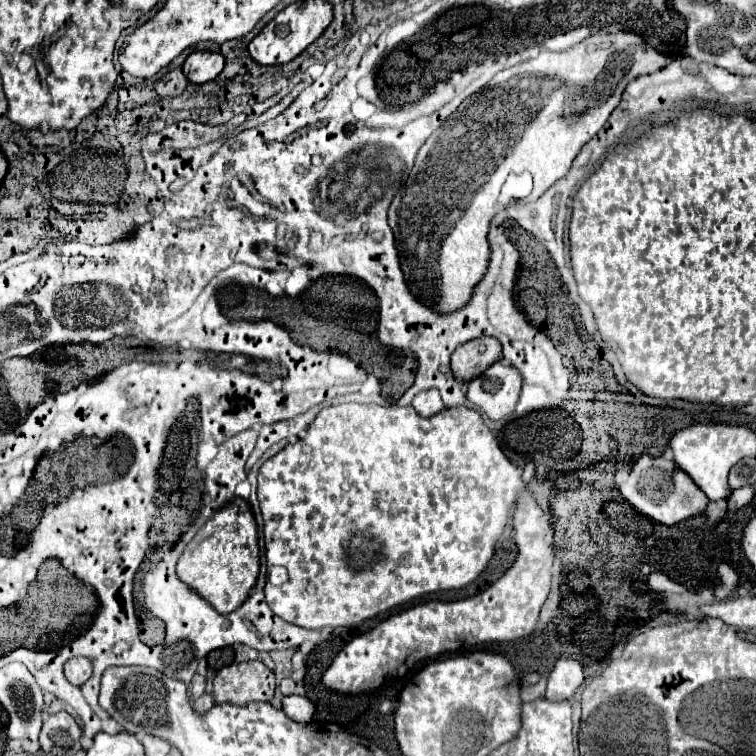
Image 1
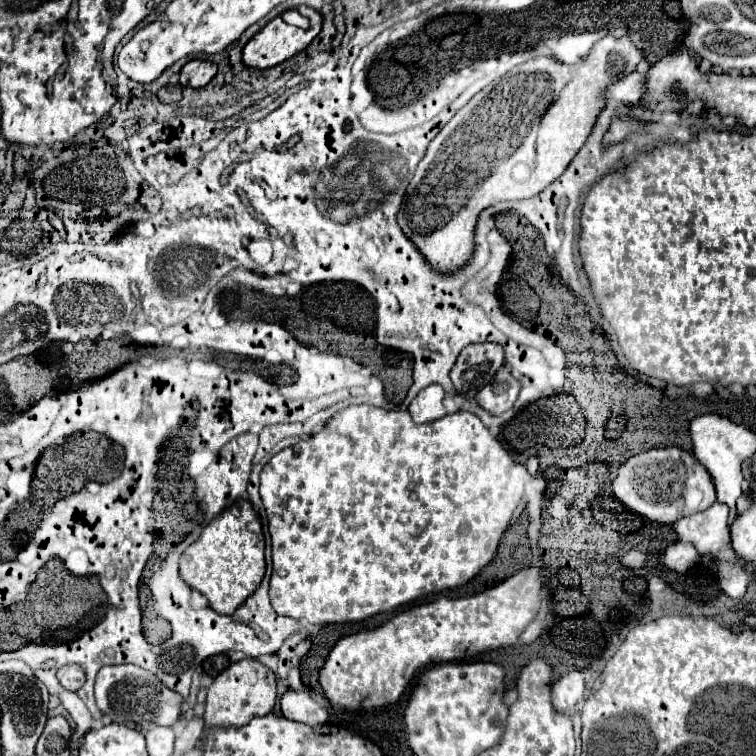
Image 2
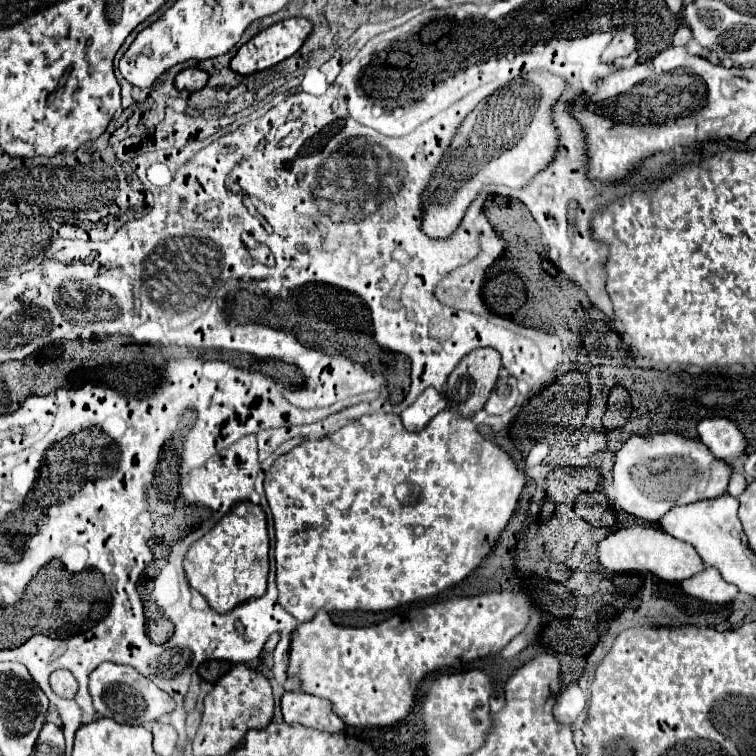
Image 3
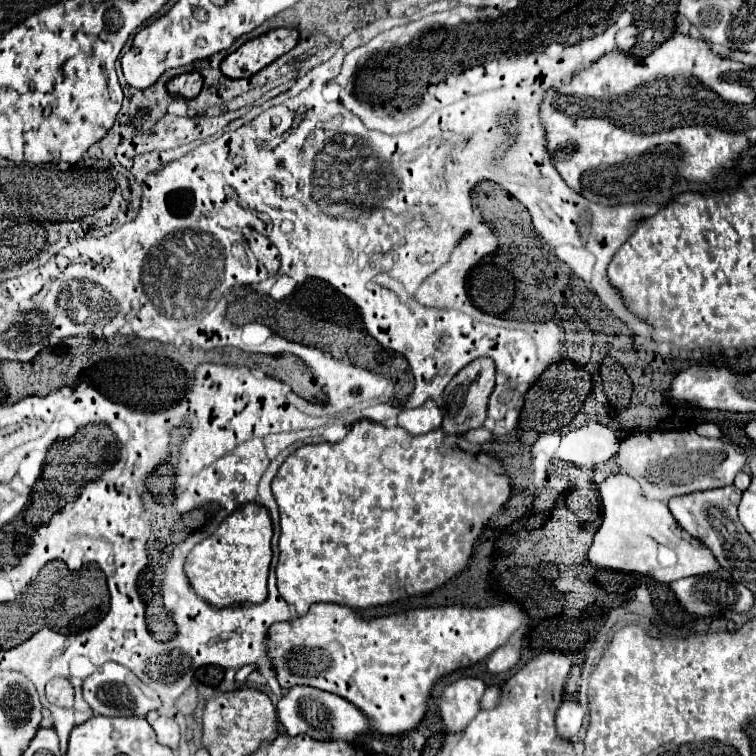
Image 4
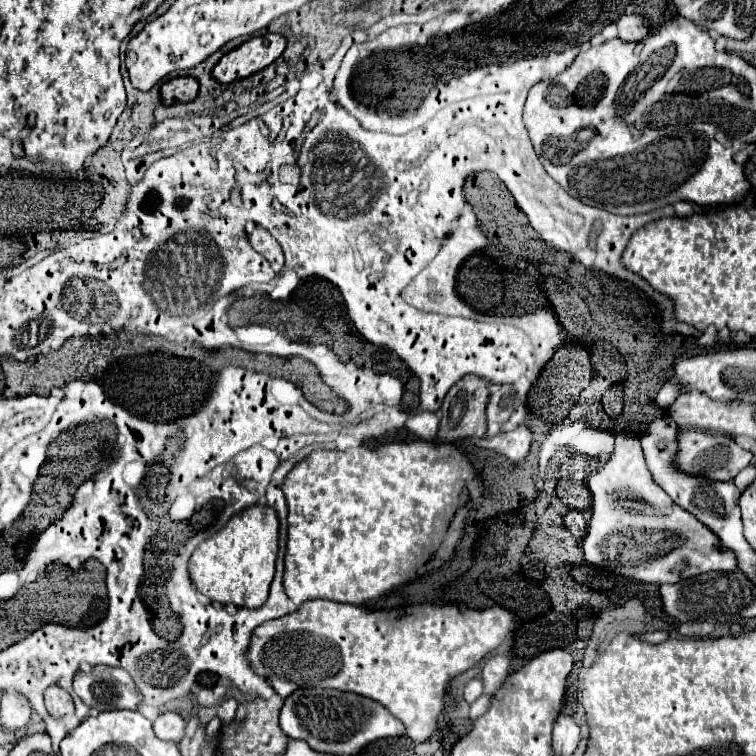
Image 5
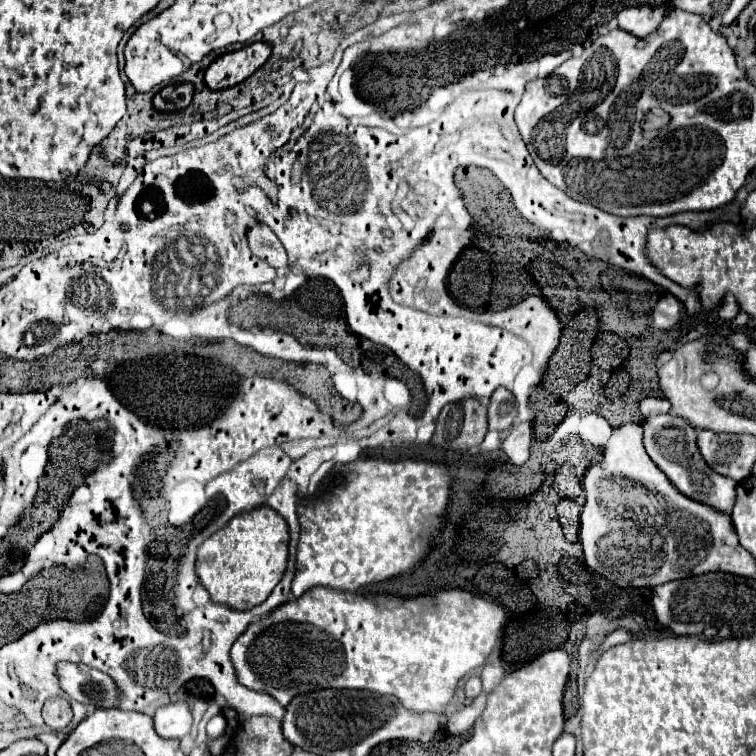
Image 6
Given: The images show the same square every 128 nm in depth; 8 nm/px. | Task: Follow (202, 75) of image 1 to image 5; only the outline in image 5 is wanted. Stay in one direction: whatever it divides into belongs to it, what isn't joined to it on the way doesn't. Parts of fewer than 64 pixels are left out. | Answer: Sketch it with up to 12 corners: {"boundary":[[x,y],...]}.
{"boundary":[[192,76],[164,82],[160,100],[166,106],[196,98],[198,80]]}

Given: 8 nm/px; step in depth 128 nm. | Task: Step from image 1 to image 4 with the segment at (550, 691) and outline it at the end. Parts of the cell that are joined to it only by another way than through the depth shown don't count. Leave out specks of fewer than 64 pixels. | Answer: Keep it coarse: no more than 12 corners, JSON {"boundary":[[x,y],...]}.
{"boundary":[[564,702],[556,712],[556,730],[574,740],[584,722],[578,702]]}

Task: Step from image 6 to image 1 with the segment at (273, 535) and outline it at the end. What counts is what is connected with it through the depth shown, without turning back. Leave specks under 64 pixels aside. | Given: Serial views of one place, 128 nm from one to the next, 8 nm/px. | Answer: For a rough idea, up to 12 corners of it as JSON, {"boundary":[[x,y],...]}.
{"boundary":[[246,500],[220,508],[182,552],[178,578],[230,614],[260,572]]}

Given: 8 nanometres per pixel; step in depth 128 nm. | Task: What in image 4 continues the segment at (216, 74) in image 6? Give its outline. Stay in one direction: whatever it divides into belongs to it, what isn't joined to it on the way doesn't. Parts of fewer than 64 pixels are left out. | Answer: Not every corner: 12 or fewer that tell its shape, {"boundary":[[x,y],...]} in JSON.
{"boundary":[[276,28],[226,56],[228,78],[250,78],[298,42]]}

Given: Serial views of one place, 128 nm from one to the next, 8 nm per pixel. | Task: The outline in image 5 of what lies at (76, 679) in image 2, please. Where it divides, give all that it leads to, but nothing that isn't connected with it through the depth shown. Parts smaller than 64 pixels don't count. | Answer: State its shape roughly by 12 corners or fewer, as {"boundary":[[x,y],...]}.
{"boundary":[[56,686],[44,692],[46,710],[54,718],[74,712],[70,694]]}

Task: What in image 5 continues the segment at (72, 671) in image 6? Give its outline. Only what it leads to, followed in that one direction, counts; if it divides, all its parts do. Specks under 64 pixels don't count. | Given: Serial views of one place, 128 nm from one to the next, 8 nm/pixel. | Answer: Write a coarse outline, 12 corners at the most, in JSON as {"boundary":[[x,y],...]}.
{"boundary":[[76,672],[74,692],[92,710],[136,710],[128,672]]}

